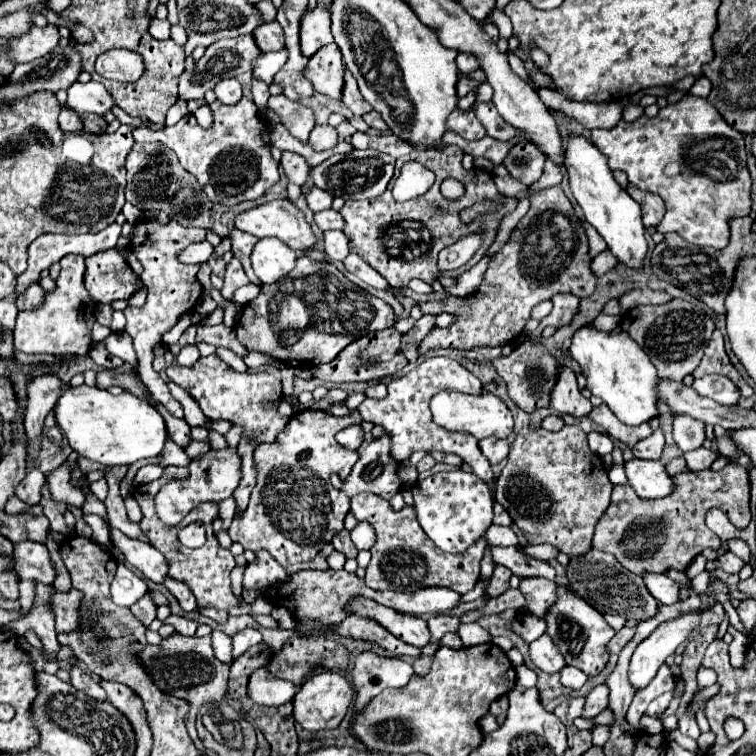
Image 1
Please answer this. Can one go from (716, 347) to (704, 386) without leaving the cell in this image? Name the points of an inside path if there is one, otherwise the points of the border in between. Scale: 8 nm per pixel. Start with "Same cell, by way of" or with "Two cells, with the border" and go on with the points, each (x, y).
Two cells, with the border (695, 378), (701, 378), (705, 375), (710, 374), (724, 375), (725, 377), (731, 379), (731, 381), (733, 381), (735, 385), (737, 385), (742, 396)

